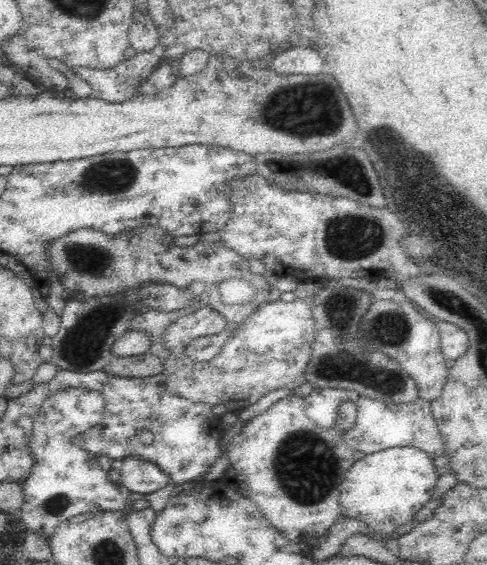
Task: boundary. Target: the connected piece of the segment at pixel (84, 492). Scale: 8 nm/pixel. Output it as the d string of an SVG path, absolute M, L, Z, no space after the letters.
M82 387L55 392L42 402L34 418L29 442L34 464L30 474L21 482L24 502L20 514L24 528L30 533L48 539L60 524L73 516L131 509L133 502L128 497L128 490L108 479L108 471L98 465L97 456L82 450L71 440L70 430L99 422L104 410L104 395Z

